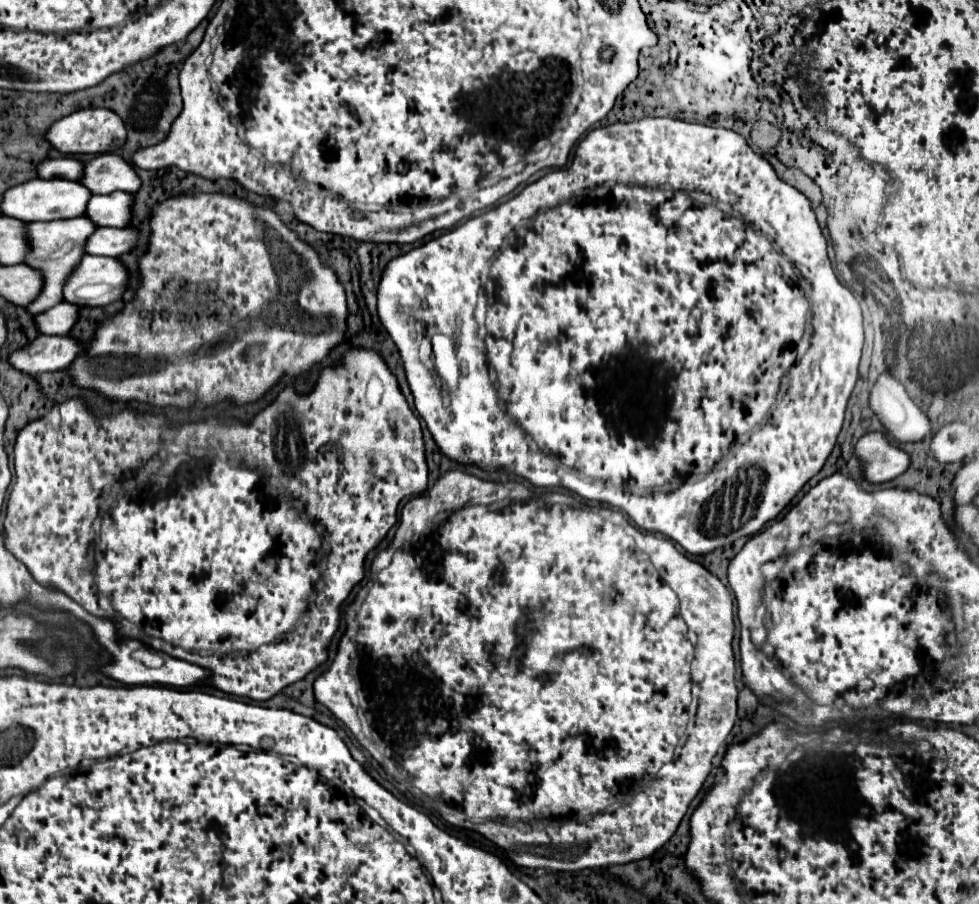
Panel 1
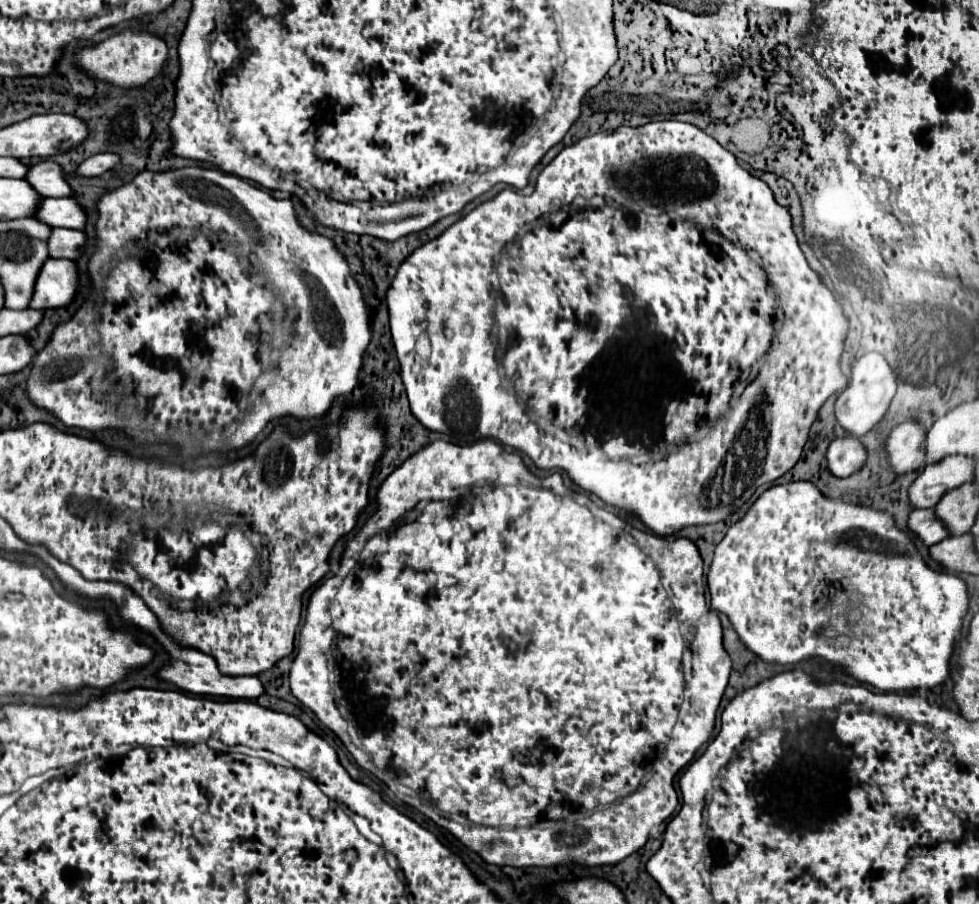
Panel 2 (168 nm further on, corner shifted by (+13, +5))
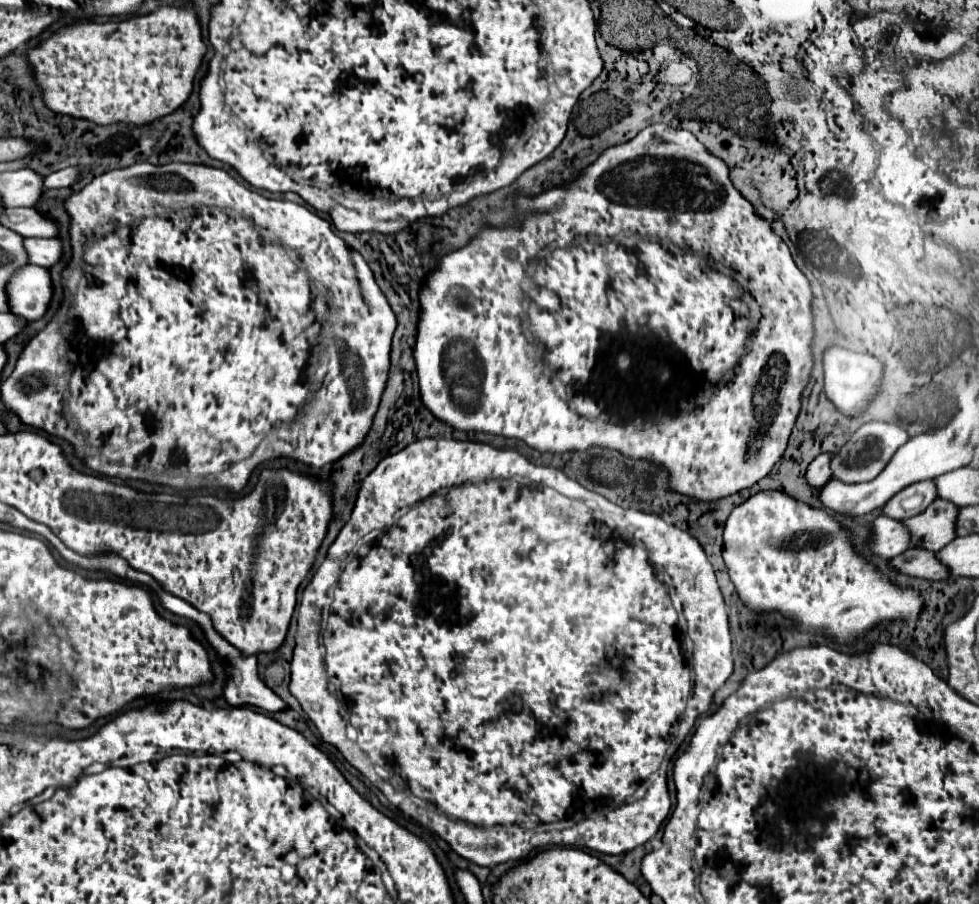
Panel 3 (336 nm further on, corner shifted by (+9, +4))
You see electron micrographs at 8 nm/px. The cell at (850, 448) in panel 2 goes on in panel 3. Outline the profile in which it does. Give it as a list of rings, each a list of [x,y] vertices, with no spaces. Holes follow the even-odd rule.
[[[821,454],[809,464],[807,482],[815,488],[821,488],[831,478],[831,454]]]

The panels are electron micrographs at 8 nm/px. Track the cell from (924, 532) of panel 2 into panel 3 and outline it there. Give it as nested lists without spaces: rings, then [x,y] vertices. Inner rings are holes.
[[[879,516],[873,522],[875,536],[871,540],[871,550],[883,558],[893,558],[915,546],[907,528],[903,528],[903,520],[891,520],[887,516]]]

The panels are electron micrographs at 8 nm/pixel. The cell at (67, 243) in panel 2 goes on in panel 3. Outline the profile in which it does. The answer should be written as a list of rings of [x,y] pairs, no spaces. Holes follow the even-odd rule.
[[[27,238],[25,248],[29,254],[29,264],[51,268],[63,256],[63,240],[61,238]]]

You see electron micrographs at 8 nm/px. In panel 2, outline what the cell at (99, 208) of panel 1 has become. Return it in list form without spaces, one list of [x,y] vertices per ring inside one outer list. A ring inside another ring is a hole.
[[[73,197],[43,199],[35,209],[33,217],[49,227],[65,227],[65,229],[85,227],[85,213]]]

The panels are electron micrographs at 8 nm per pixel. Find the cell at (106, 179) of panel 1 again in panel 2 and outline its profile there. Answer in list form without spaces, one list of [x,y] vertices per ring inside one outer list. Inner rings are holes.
[[[41,161],[29,167],[23,177],[39,197],[69,197],[73,191],[65,181],[65,173],[53,161]]]

